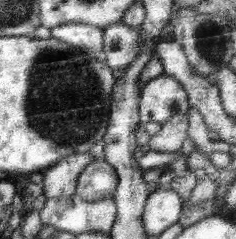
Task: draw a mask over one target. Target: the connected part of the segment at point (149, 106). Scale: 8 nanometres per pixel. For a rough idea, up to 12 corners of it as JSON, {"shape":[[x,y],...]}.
{"shape":[[162,75],[142,88],[141,121],[189,110],[187,92]]}

